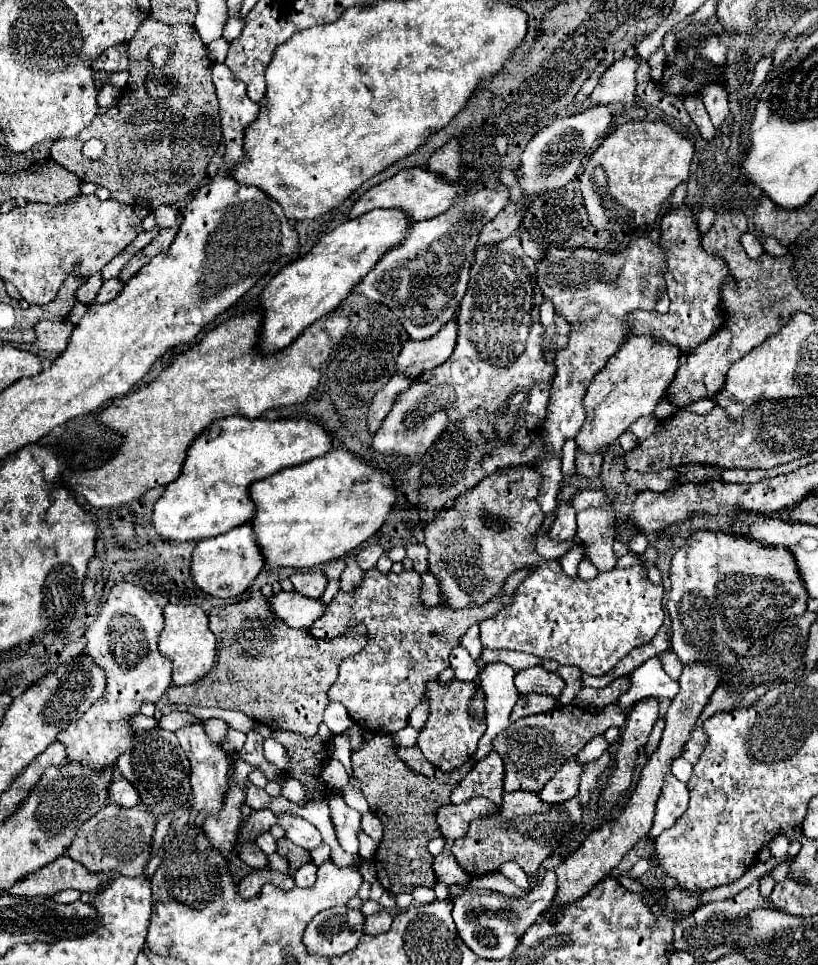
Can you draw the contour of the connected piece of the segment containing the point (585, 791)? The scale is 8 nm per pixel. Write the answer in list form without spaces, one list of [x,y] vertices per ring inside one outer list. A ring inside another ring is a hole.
[[[606,751],[606,753],[602,753],[602,757],[598,757],[598,759],[594,759],[594,761],[590,761],[590,763],[584,765],[584,771],[582,771],[582,775],[580,775],[580,793],[578,793],[582,805],[588,805],[588,803],[590,803],[590,793],[592,793],[592,789],[596,787],[598,777],[608,769],[610,759],[612,759],[612,757],[610,757],[610,753]]]

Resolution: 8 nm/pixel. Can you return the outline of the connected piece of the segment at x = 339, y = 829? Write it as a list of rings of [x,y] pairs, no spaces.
[[[340,791],[328,797],[328,807],[332,813],[332,823],[336,829],[336,839],[346,853],[358,853],[358,829],[360,829],[360,813],[350,809]]]

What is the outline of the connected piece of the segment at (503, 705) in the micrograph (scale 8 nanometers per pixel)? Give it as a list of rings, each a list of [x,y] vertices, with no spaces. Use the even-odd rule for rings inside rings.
[[[502,661],[488,663],[484,671],[480,671],[480,687],[486,693],[484,705],[486,705],[486,723],[488,729],[480,739],[478,751],[474,753],[474,759],[482,759],[486,753],[490,753],[492,739],[504,731],[510,725],[510,713],[516,705],[520,693],[514,685],[515,671]]]

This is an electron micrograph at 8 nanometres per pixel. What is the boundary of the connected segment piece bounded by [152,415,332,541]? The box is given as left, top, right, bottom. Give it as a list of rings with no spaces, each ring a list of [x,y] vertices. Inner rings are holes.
[[[242,415],[218,419],[208,429],[204,429],[198,435],[198,439],[192,443],[192,447],[188,449],[188,457],[186,457],[180,477],[172,481],[170,485],[166,485],[164,495],[158,499],[154,507],[152,527],[164,539],[176,539],[176,541],[200,541],[200,539],[228,533],[230,529],[242,523],[248,523],[254,517],[256,505],[250,499],[250,485],[254,481],[266,479],[284,467],[300,465],[314,457],[322,457],[330,449],[332,449],[330,435],[320,425],[308,419],[266,421],[266,419],[248,419]]]

